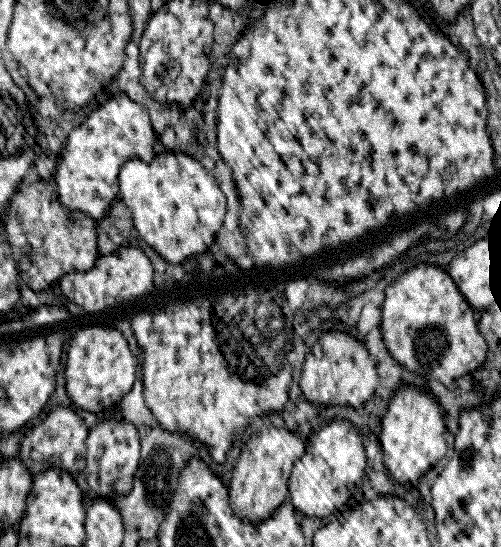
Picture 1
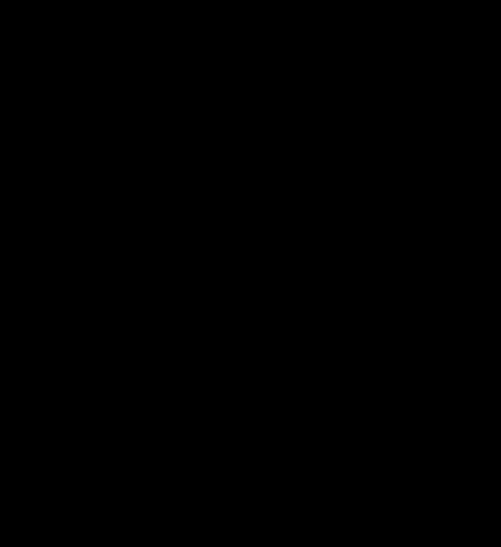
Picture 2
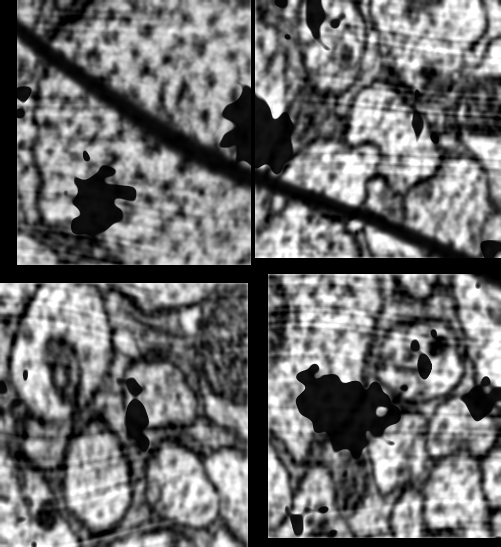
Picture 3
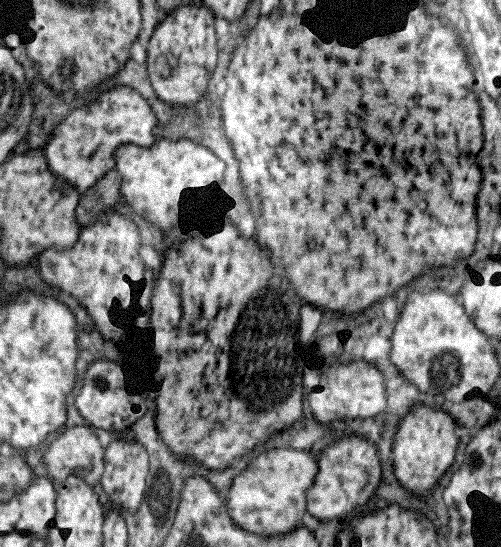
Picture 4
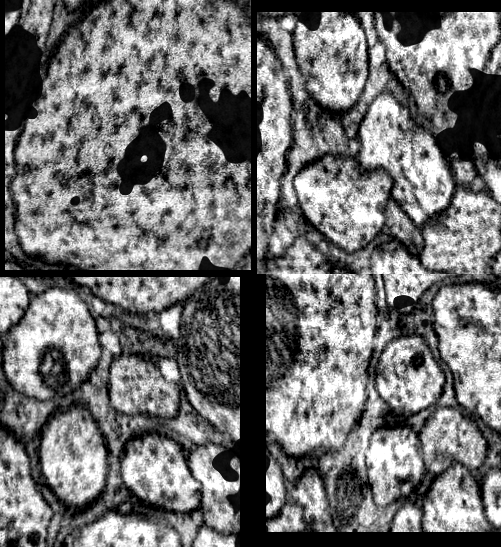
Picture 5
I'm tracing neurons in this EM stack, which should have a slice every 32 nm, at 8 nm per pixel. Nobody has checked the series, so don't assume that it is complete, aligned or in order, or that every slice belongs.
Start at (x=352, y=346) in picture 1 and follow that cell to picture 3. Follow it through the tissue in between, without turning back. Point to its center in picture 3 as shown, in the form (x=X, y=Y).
(x=159, y=394)

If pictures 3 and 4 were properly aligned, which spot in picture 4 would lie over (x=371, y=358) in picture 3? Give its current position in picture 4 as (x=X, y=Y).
(x=152, y=397)

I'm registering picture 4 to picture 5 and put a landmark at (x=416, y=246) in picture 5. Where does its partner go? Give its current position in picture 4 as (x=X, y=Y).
(x=83, y=216)

